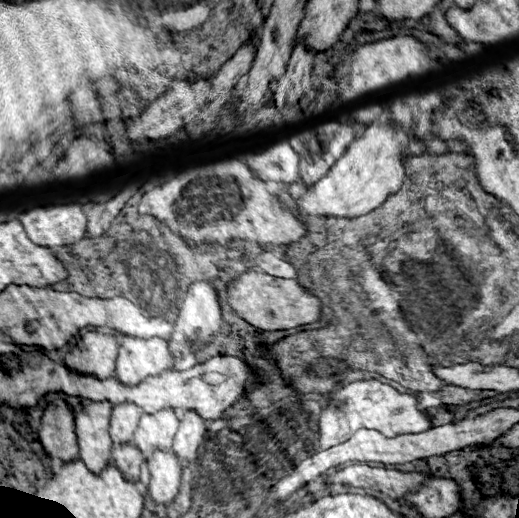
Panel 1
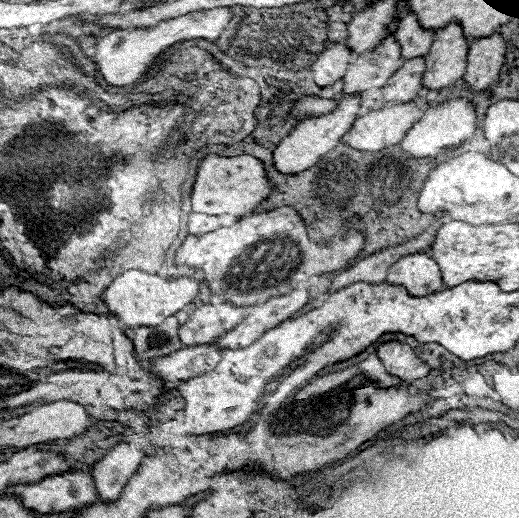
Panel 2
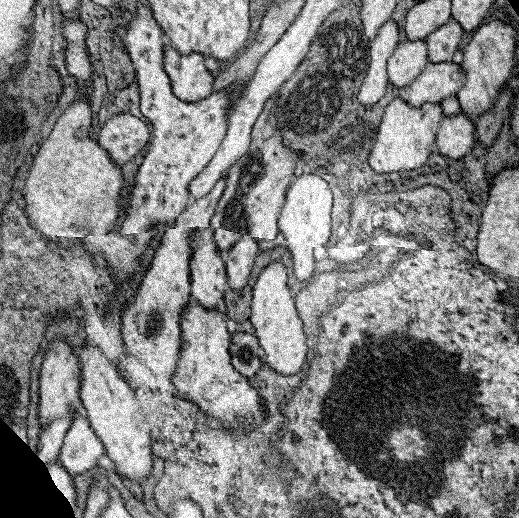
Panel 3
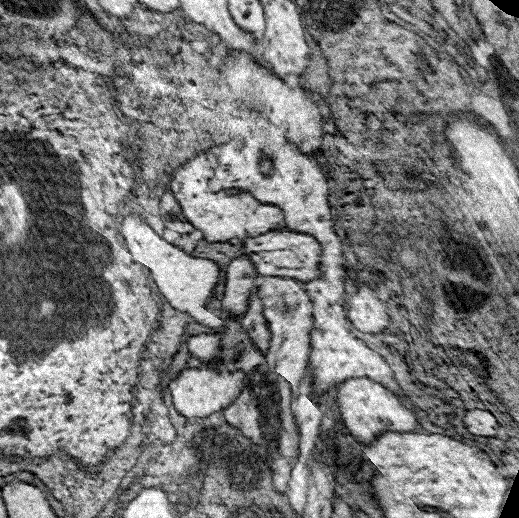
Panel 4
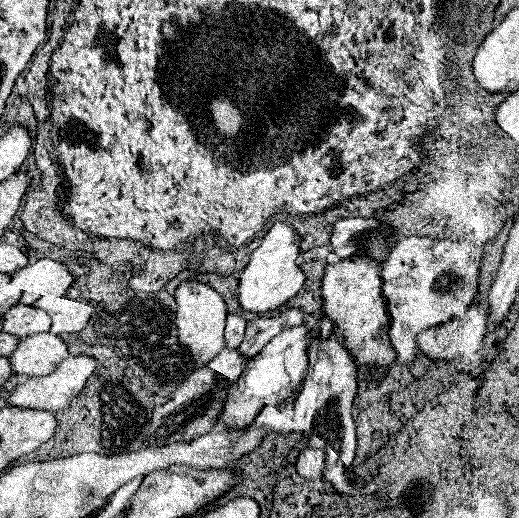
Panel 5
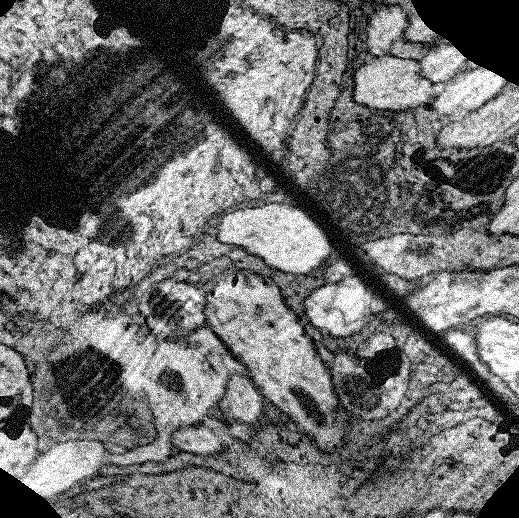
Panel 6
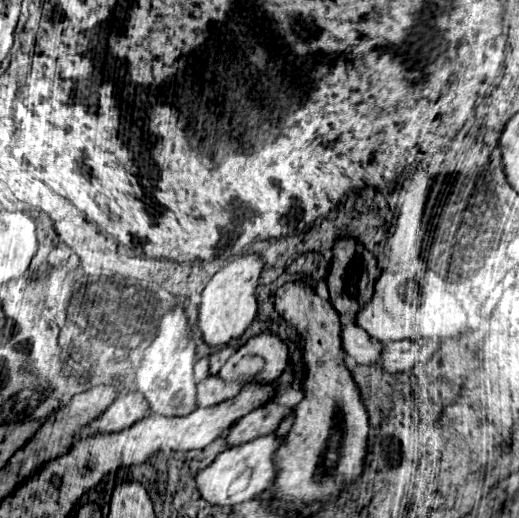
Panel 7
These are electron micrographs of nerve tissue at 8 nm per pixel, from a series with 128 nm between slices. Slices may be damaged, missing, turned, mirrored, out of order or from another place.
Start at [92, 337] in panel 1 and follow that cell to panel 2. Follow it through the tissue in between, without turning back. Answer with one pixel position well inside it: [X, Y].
[444, 127]

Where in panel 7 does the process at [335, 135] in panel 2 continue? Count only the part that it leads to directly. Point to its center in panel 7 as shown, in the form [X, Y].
[8, 244]

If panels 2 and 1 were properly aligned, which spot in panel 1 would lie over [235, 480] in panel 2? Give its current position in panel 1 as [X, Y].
[198, 105]

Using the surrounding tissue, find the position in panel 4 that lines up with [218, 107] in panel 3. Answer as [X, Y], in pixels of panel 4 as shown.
[303, 384]

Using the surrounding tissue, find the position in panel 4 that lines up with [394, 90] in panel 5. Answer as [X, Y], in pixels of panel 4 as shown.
[69, 86]

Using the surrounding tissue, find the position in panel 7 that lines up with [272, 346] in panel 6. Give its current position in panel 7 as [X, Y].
[322, 346]

